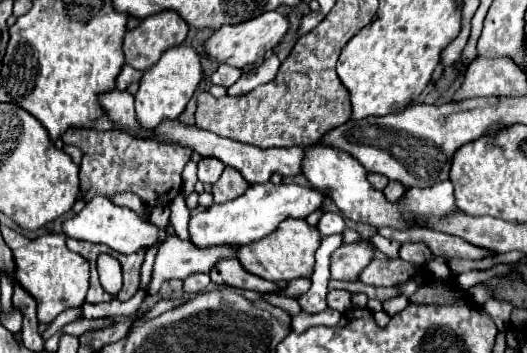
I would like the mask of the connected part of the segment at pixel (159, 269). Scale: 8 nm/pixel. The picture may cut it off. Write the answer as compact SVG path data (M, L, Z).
M170 226L170 236L160 246L156 254L156 262L152 268L152 280L148 286L148 294L156 294L166 280L180 278L184 280L196 272L208 272L218 260L234 256L236 246L212 246L212 248L198 248L192 242L184 242L176 236L174 228Z

